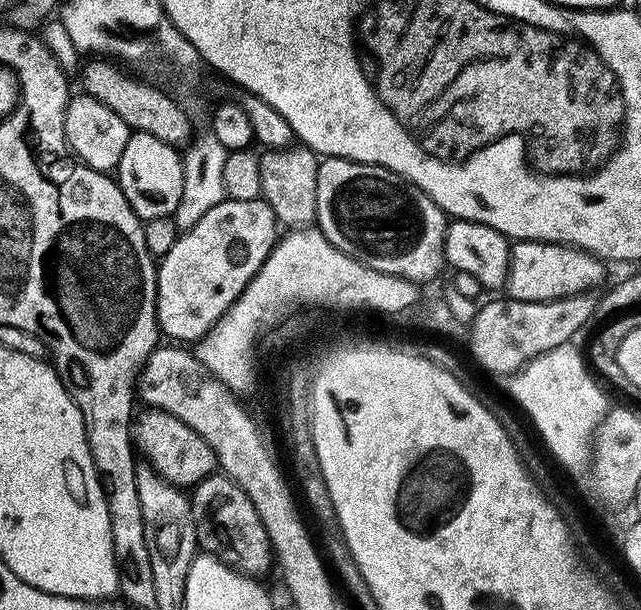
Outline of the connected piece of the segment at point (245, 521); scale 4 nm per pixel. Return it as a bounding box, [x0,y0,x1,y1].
[191,474,274,577]

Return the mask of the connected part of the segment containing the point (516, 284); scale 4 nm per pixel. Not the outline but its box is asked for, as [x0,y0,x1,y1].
[506,240,605,302]

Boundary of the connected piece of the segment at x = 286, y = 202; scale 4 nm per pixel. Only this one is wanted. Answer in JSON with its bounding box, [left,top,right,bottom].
[259,146,320,229]

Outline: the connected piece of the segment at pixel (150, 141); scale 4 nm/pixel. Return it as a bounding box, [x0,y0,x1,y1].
[114,132,184,222]

